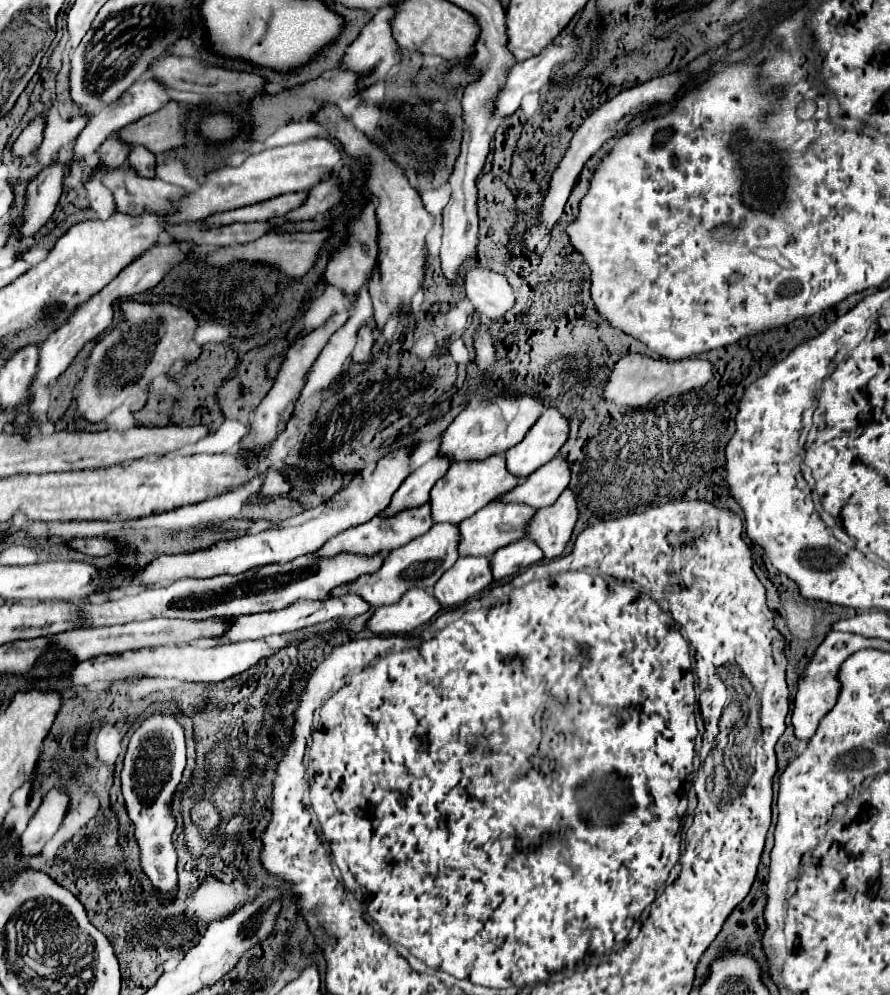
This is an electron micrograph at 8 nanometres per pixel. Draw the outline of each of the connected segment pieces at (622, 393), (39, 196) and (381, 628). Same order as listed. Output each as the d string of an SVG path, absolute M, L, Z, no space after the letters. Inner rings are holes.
M628 354L620 362L616 362L614 372L606 384L604 398L616 404L646 404L652 400L666 400L668 396L678 396L692 388L706 384L712 378L712 364L698 358L686 360L654 360L644 354Z
M52 164L44 168L28 186L26 204L24 204L24 224L22 236L32 236L40 230L44 222L50 220L58 198L62 194L64 180L64 164Z
M408 590L400 602L380 606L368 620L368 630L374 634L408 634L430 622L440 608L428 590Z

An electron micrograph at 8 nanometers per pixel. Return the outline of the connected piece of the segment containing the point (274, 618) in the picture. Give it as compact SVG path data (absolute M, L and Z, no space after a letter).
M346 594L340 598L328 598L328 600L308 600L308 602L296 602L292 606L286 606L284 610L278 612L262 612L262 614L250 614L250 616L238 616L232 628L218 640L218 644L226 642L244 642L244 640L260 640L270 634L284 634L284 632L294 632L306 626L314 626L320 622L328 620L342 620L342 618L354 618L364 612L368 612L370 606L360 598L360 594Z

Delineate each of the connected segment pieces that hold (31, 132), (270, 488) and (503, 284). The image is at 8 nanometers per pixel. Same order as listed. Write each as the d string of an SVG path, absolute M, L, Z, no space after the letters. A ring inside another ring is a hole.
M36 118L22 134L20 138L14 142L14 154L16 156L28 156L30 152L34 152L40 142L42 142L42 130L44 130L44 120Z
M268 470L268 476L266 476L266 482L262 486L262 496L264 498L270 498L270 496L280 496L280 494L286 494L290 492L290 484L284 480L282 472L280 470Z
M472 266L462 276L466 298L472 302L476 312L490 320L500 320L506 310L516 302L514 290L502 274L494 274L488 268Z

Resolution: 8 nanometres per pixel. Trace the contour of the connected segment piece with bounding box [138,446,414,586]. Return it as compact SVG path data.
M406 446L400 450L392 450L390 454L382 456L376 462L376 468L372 470L372 474L368 478L362 478L362 474L356 474L348 486L344 486L340 492L336 492L328 506L324 508L322 514L318 514L316 518L310 518L298 526L280 526L280 528L272 528L260 534L246 534L242 538L236 540L222 540L218 544L214 544L212 548L206 550L198 550L192 554L178 554L178 556L158 556L156 560L152 560L146 570L142 570L138 574L138 580L146 586L152 584L164 584L164 582L176 582L180 578L186 576L194 576L194 578L212 578L218 574L240 574L246 572L250 568L258 568L258 566L266 566L272 562L288 562L294 560L298 556L304 554L312 554L316 550L320 550L320 546L324 546L330 538L334 538L336 534L340 534L342 530L348 530L352 526L364 524L370 518L374 518L380 510L384 510L384 506L388 506L392 494L396 492L396 488L400 488L400 484L408 478L410 474L410 464L412 464L412 450L414 446Z

